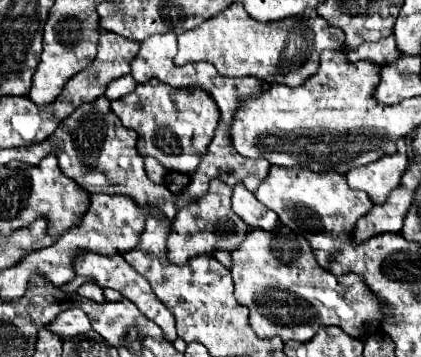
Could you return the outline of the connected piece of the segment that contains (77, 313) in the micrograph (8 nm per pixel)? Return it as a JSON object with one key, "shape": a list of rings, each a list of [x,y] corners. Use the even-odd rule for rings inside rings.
{"shape":[[[71,307],[51,323],[51,329],[55,329],[55,333],[59,333],[63,339],[69,339],[91,331],[91,319],[83,309]]]}

